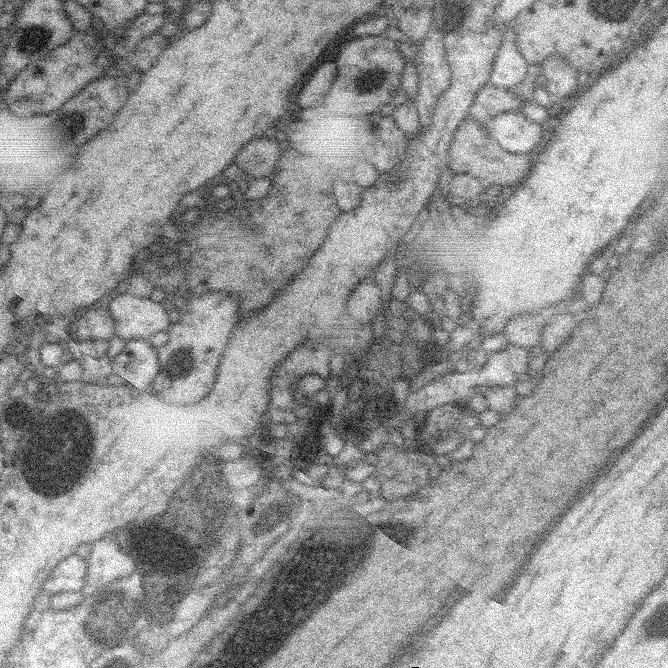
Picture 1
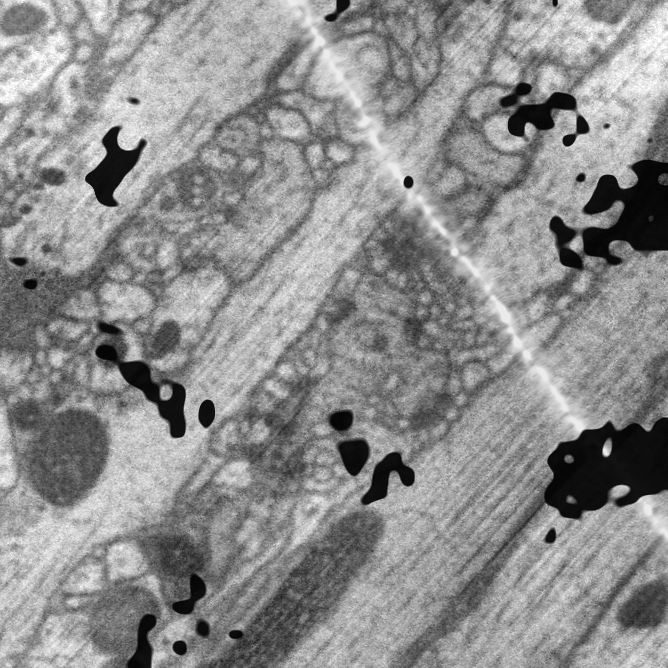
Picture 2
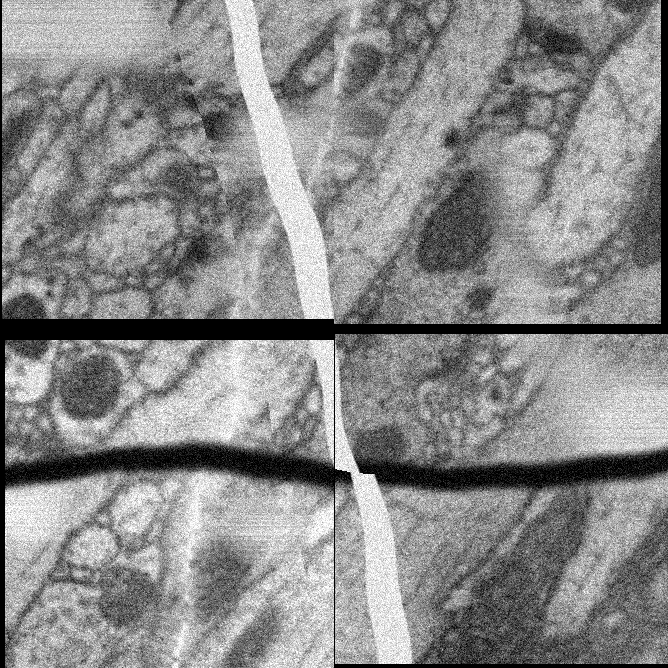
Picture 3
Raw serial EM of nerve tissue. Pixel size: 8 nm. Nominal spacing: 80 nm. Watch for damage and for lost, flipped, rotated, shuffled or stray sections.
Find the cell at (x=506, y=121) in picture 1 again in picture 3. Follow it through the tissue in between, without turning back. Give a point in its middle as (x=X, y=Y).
(x=532, y=148)

